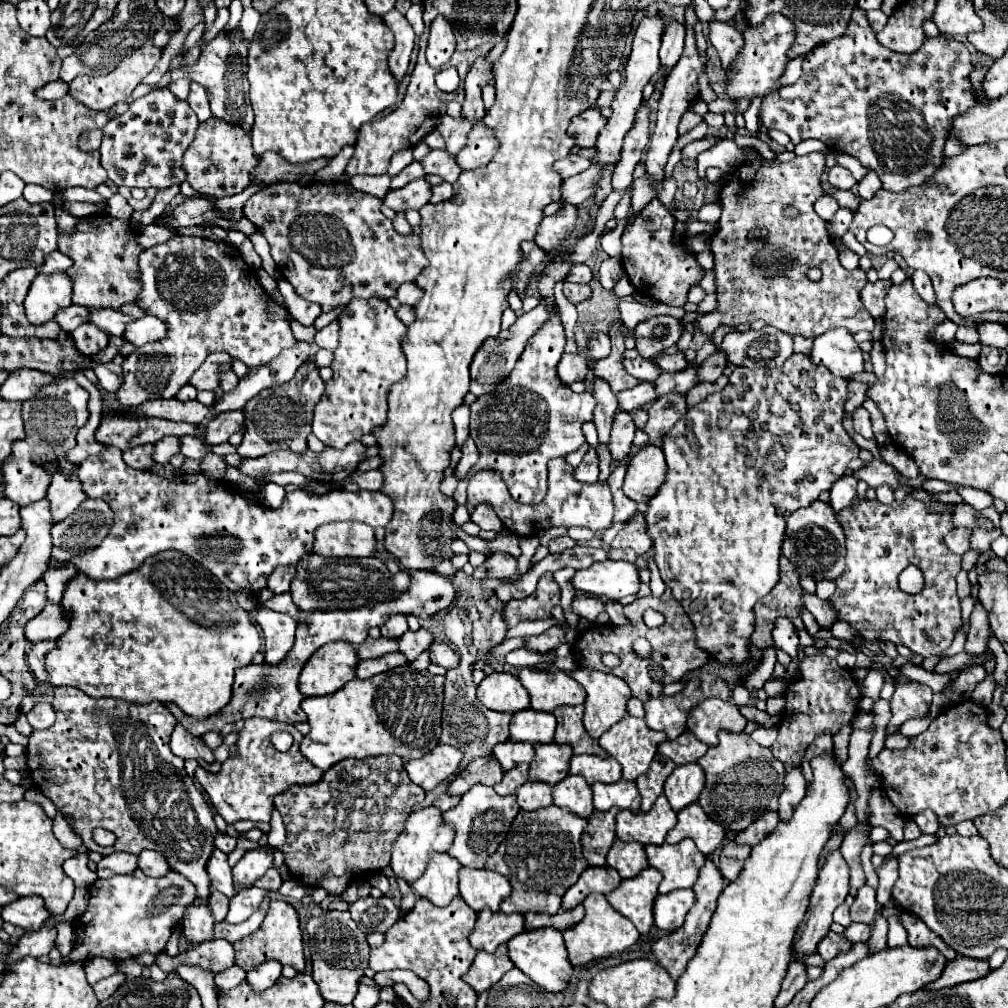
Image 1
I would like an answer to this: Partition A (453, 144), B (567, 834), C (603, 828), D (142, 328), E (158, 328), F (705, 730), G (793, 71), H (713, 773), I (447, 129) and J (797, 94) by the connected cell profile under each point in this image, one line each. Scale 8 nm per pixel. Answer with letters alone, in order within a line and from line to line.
A I
B
C
D E
F
G
H
J

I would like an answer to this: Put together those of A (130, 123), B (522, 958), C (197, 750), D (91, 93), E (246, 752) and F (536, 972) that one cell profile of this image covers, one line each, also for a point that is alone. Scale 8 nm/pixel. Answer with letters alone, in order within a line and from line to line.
A
B F
C
D
E

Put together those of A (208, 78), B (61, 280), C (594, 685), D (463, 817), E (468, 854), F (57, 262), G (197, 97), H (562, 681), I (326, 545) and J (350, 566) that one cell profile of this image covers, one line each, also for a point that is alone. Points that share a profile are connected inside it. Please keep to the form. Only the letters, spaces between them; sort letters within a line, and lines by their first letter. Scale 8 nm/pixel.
A
B
C
D E
F
G
H
I
J

